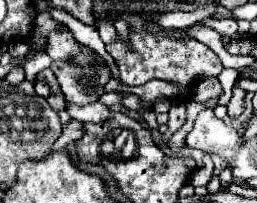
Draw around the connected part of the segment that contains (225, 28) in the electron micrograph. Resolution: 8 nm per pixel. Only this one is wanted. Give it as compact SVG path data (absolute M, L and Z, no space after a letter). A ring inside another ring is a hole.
M211 17L201 20L204 25L212 27L215 31L220 33L222 37L230 37L238 32L238 24L234 19L220 19L216 20Z

